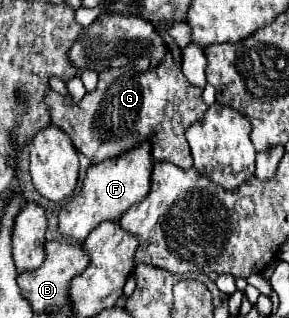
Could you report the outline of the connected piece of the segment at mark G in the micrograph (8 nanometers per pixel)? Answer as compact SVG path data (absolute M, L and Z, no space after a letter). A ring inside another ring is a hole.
M166 49L164 61L152 71L138 73L128 67L118 67L102 71L98 77L96 91L84 95L80 103L74 103L70 95L62 97L54 91L46 95L52 123L70 135L74 147L86 155L90 163L118 157L150 139L152 157L156 161L170 161L182 169L192 167L192 155L184 133L194 121L204 117L208 107L202 101L202 89L190 85L170 49Z

